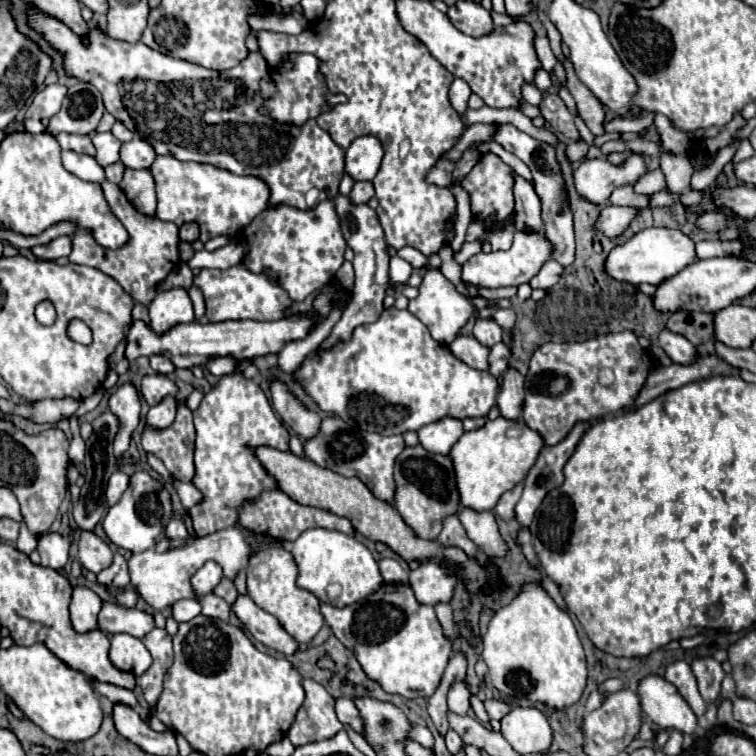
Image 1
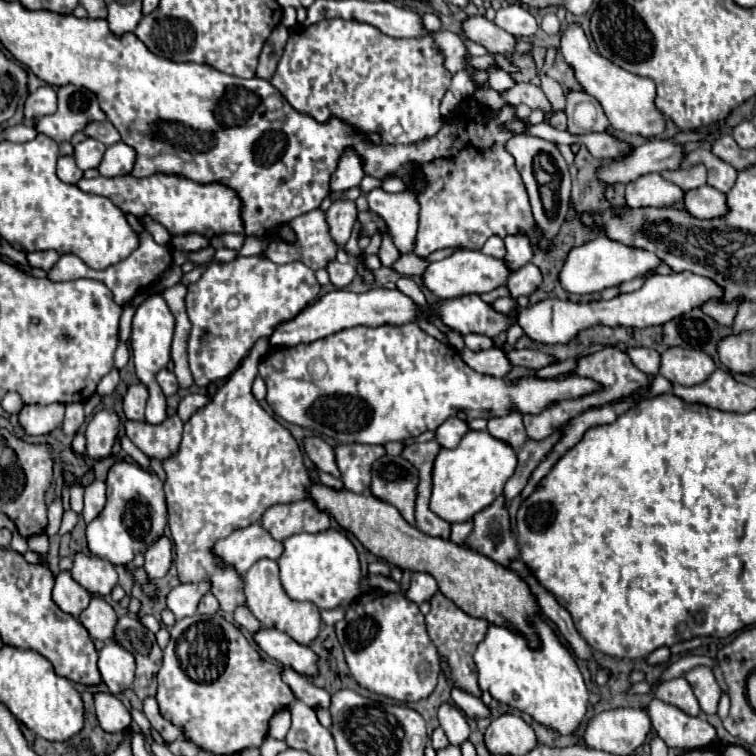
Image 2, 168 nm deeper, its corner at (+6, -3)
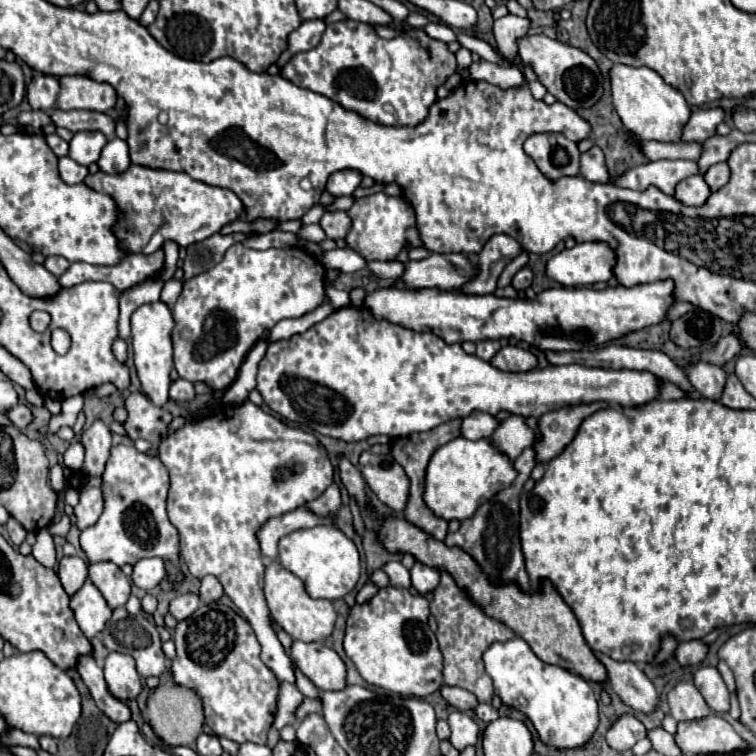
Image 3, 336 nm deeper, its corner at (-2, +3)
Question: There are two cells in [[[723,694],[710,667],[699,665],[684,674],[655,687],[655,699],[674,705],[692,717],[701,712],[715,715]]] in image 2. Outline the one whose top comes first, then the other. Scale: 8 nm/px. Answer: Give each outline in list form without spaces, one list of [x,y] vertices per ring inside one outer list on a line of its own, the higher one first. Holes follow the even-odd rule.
[[[699,665],[688,671],[683,677],[693,687],[694,696],[698,698],[701,712],[706,715],[715,715],[723,692],[716,682],[712,669]]]
[[[678,677],[671,681],[661,683],[654,689],[655,699],[664,703],[674,705],[692,717],[701,714],[697,696],[694,696],[693,687],[686,681],[685,677]]]

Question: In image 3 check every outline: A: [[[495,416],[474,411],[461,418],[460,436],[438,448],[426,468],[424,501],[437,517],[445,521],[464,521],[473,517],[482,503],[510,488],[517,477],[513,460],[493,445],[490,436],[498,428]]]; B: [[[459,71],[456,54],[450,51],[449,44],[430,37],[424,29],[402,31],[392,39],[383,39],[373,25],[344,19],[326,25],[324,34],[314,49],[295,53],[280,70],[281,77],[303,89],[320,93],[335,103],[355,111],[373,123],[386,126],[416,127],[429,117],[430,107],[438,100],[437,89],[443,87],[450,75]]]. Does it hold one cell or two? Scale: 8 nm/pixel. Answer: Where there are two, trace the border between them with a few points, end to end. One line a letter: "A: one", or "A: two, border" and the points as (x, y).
A: two, border (460, 436), (469, 439), (489, 439)
B: one

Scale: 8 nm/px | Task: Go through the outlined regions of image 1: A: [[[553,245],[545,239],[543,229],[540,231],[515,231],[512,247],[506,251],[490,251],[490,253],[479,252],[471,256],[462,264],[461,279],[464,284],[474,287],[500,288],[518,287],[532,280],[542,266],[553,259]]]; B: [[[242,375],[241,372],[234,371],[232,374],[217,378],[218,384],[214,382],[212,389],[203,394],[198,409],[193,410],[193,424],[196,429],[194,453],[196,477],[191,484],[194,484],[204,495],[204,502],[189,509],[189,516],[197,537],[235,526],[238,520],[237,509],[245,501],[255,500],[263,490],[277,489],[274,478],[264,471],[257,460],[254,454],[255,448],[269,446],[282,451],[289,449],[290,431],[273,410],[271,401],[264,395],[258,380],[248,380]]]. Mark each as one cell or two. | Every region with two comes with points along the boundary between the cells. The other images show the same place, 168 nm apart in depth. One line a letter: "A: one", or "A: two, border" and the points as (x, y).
A: one
B: one

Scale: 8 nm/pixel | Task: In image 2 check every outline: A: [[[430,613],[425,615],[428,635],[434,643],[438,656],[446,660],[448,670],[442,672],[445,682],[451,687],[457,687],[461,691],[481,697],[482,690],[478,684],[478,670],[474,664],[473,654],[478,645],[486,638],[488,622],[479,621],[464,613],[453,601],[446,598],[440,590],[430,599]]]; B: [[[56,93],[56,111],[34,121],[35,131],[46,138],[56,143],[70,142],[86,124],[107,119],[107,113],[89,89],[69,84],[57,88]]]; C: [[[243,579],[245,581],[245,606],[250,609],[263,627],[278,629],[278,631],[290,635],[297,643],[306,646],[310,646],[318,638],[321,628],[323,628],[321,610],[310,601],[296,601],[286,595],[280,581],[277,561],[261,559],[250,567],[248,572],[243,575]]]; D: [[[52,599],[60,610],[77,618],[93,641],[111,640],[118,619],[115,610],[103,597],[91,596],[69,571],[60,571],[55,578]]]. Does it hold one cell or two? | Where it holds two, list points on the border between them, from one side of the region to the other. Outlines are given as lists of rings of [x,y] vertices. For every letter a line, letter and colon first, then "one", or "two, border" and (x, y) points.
A: one
B: one
C: one
D: two, border (91, 596), (89, 603), (77, 615), (77, 618)

